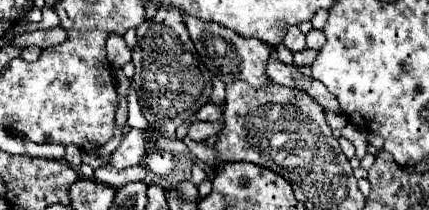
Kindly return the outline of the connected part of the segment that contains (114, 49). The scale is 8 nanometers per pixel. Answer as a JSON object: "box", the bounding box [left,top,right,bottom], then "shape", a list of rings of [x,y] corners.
{"box":[107,34,131,68],"shape":[[[111,34],[107,40],[107,60],[113,68],[121,68],[123,64],[131,62],[131,50],[127,48],[125,40],[117,34]]]}

